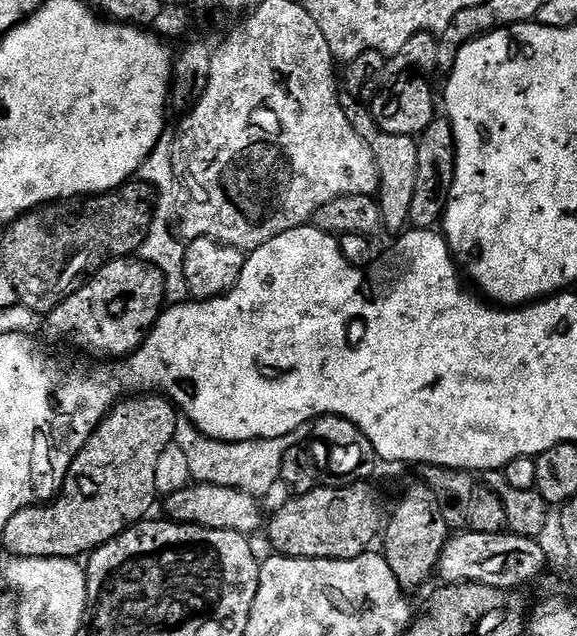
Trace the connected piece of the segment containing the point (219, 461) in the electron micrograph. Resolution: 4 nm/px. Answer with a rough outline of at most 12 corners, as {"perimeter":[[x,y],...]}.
{"perimeter":[[185,417],[175,443],[195,483],[264,497],[280,482],[285,453],[312,438],[225,443]]}

